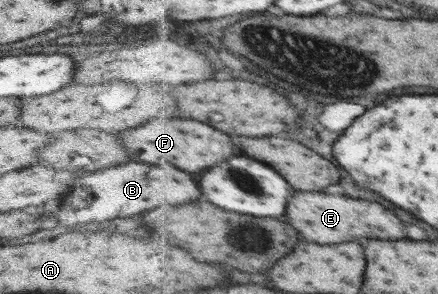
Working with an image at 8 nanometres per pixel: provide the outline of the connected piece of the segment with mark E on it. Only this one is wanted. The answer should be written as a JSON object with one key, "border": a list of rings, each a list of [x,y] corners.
{"border":[[[297,192],[291,198],[289,206],[289,220],[291,224],[311,242],[319,244],[337,244],[337,242],[359,242],[361,238],[385,238],[385,240],[399,240],[405,238],[403,222],[389,210],[383,210],[381,204],[373,204],[367,200],[355,200],[349,196],[331,196],[319,192]]]}

